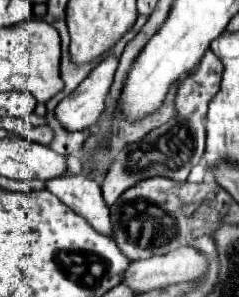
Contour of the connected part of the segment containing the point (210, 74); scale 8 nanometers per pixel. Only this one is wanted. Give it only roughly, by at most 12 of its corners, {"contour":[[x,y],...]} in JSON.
{"contour":[[223,63],[179,83],[179,115],[125,145],[101,185],[109,207],[145,177],[185,181],[205,153]]}

